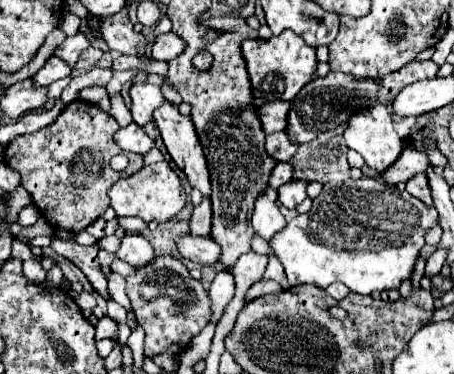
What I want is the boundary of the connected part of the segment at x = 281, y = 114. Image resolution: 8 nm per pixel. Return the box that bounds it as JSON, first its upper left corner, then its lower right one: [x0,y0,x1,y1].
[258,101,290,133]

